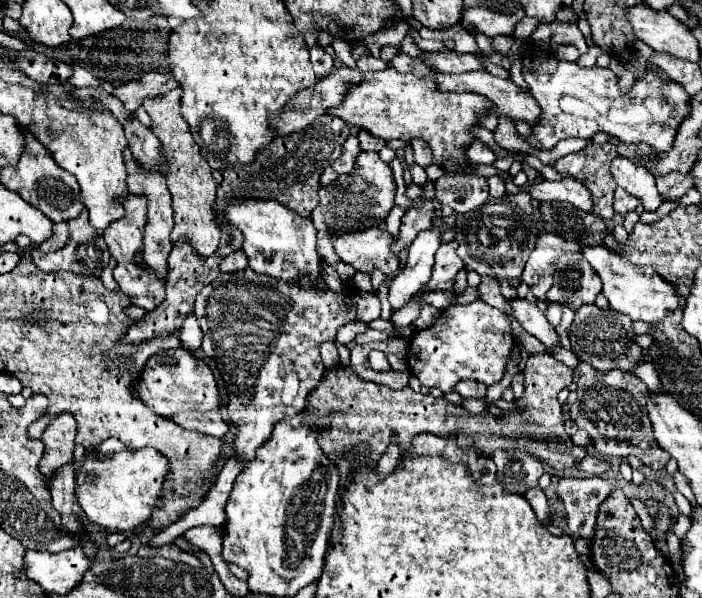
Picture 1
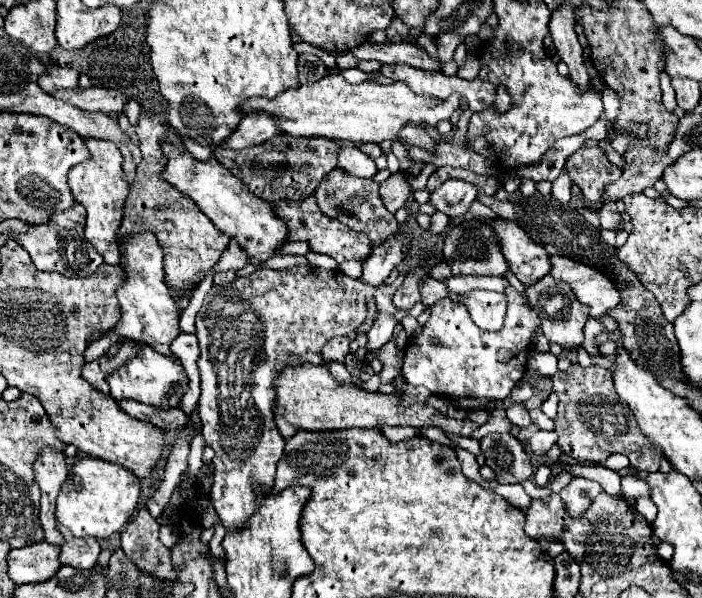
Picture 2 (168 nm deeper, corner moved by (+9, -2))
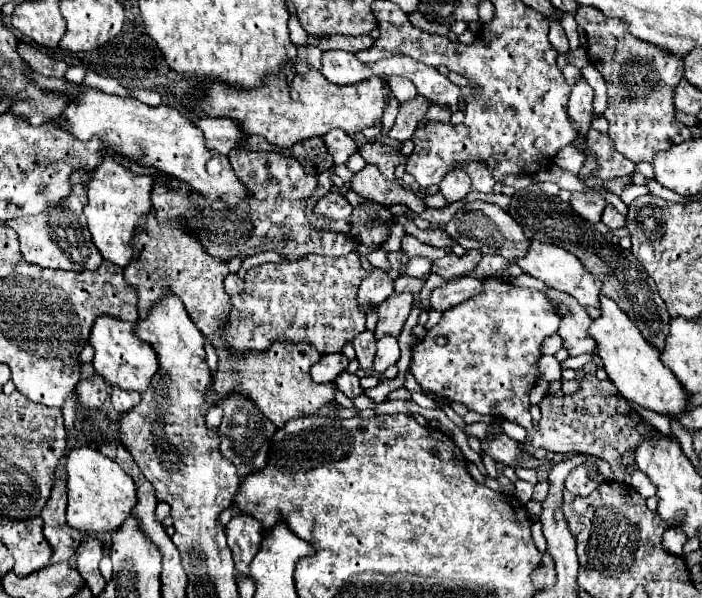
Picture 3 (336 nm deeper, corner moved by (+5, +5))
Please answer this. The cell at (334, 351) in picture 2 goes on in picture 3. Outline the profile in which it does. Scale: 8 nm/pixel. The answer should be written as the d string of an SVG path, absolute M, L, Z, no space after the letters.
M333 352L333 354L325 354L321 358L319 364L315 364L311 368L311 378L315 382L333 382L337 374L341 374L349 364L349 358L343 352Z

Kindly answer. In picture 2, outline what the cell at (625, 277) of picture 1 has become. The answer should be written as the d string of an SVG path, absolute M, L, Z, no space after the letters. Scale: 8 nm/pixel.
M551 255L549 263L549 275L567 283L573 289L575 297L589 307L591 317L607 315L609 309L621 303L619 289L615 289L607 273L601 273L599 269L589 269L589 265L581 265L579 261L563 255Z

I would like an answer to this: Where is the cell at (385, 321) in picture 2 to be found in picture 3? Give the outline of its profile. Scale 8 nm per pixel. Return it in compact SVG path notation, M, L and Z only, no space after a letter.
M379 338L377 340L377 354L375 354L375 362L373 362L373 368L377 372L383 372L387 366L395 364L399 360L399 346L397 346L397 340L395 338Z

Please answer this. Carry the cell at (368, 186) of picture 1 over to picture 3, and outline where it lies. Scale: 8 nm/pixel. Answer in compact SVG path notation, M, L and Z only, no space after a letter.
M331 130L329 134L323 136L323 140L325 140L335 164L345 164L359 150L357 142L343 130Z

